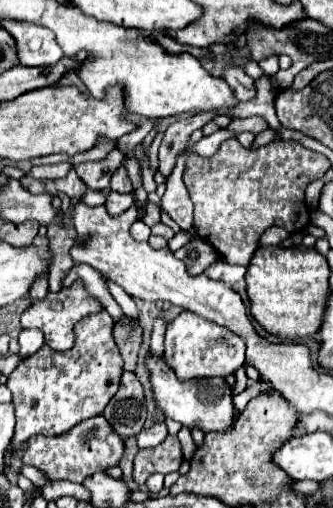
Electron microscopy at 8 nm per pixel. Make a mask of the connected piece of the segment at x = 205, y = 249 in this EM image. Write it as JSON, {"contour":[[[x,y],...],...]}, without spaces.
{"contour":[[[205,239],[191,241],[189,245],[185,245],[179,251],[175,251],[175,257],[181,259],[181,261],[185,261],[185,265],[187,265],[187,269],[189,269],[191,275],[199,275],[207,267],[211,267],[213,263],[219,261],[217,251]]]}

